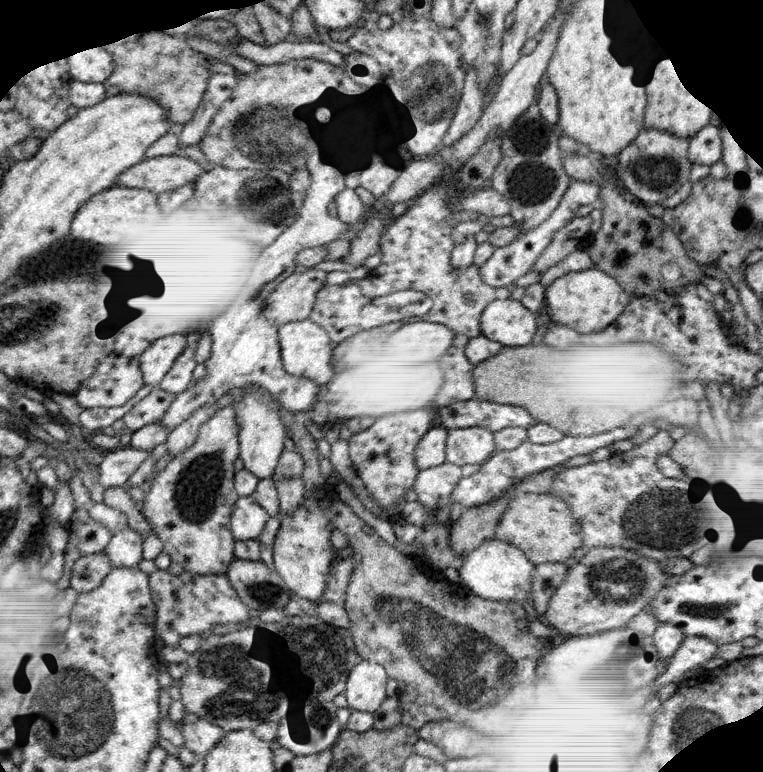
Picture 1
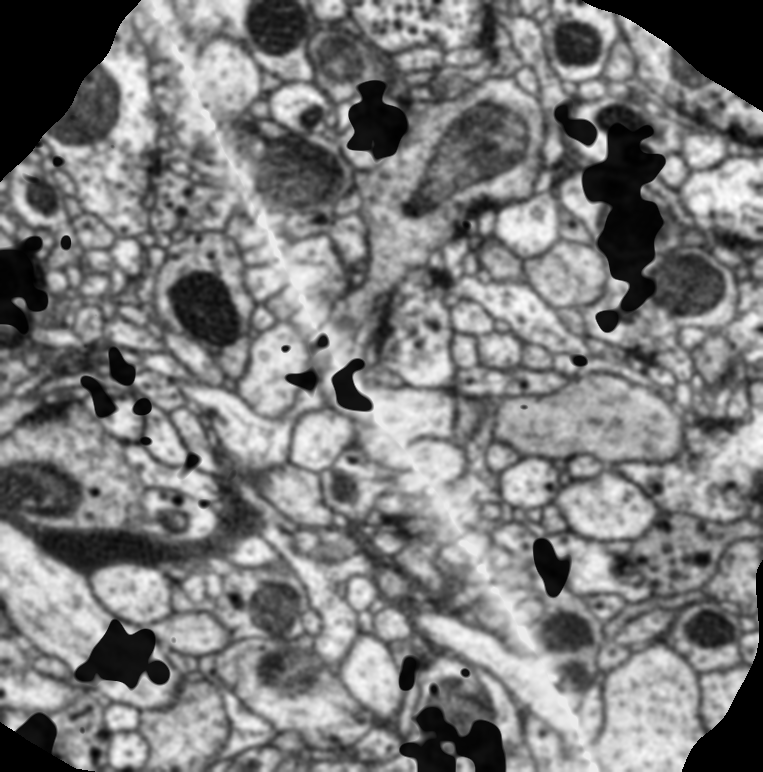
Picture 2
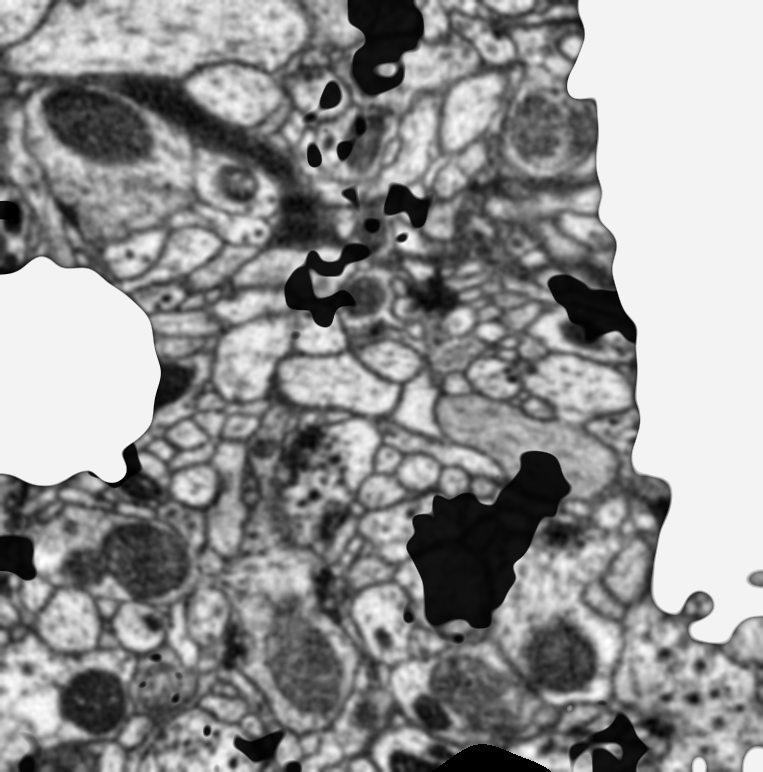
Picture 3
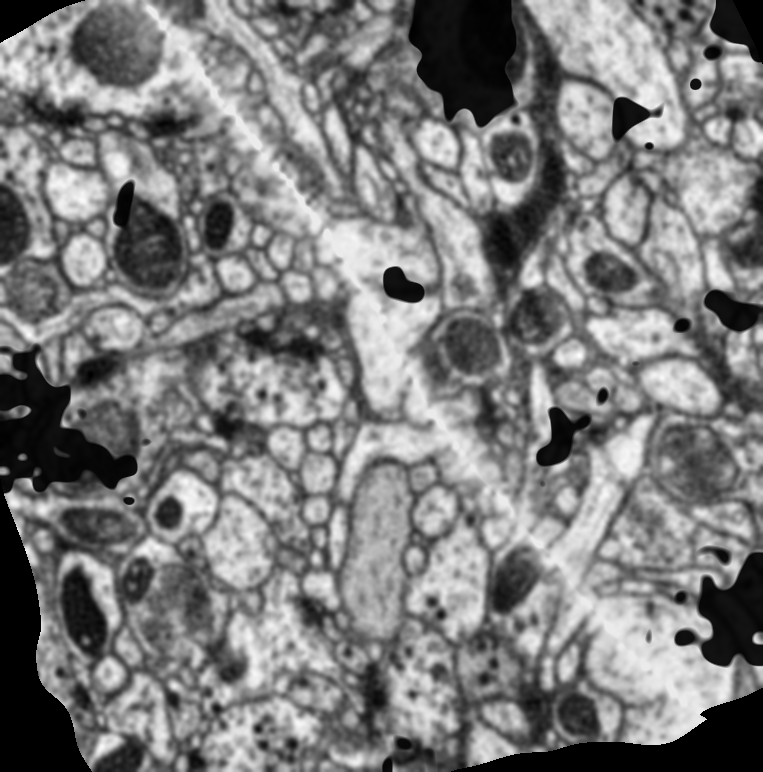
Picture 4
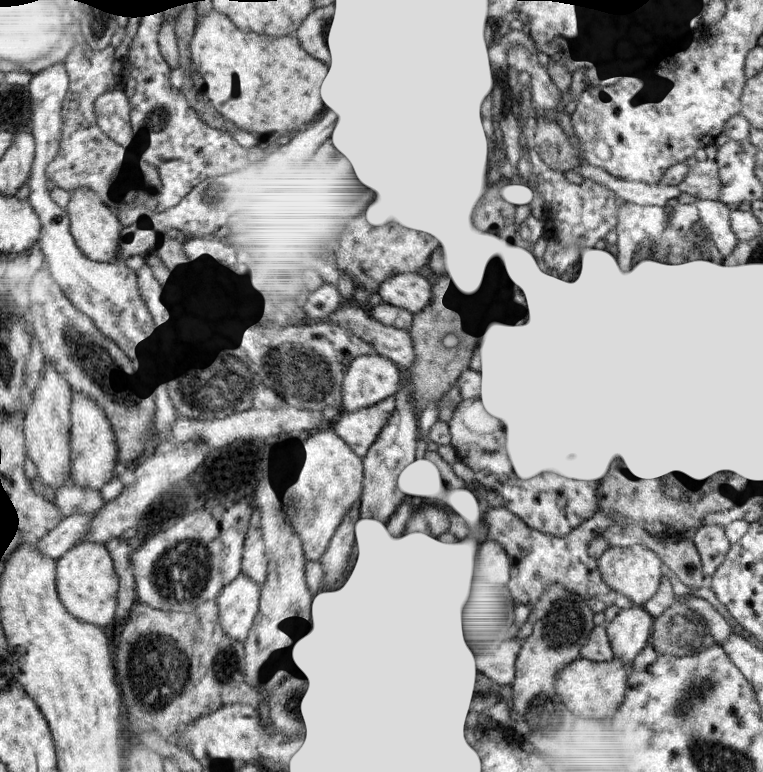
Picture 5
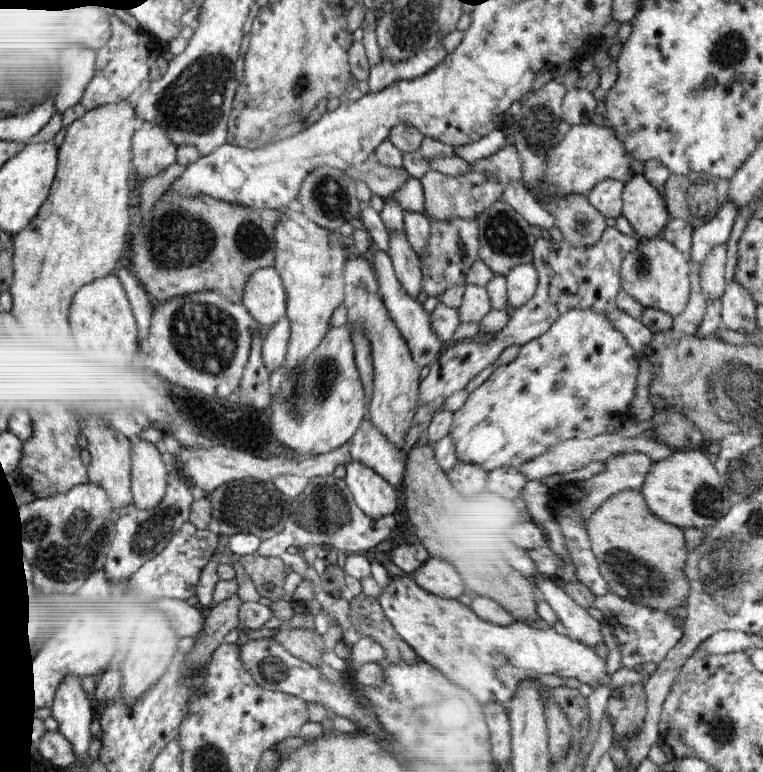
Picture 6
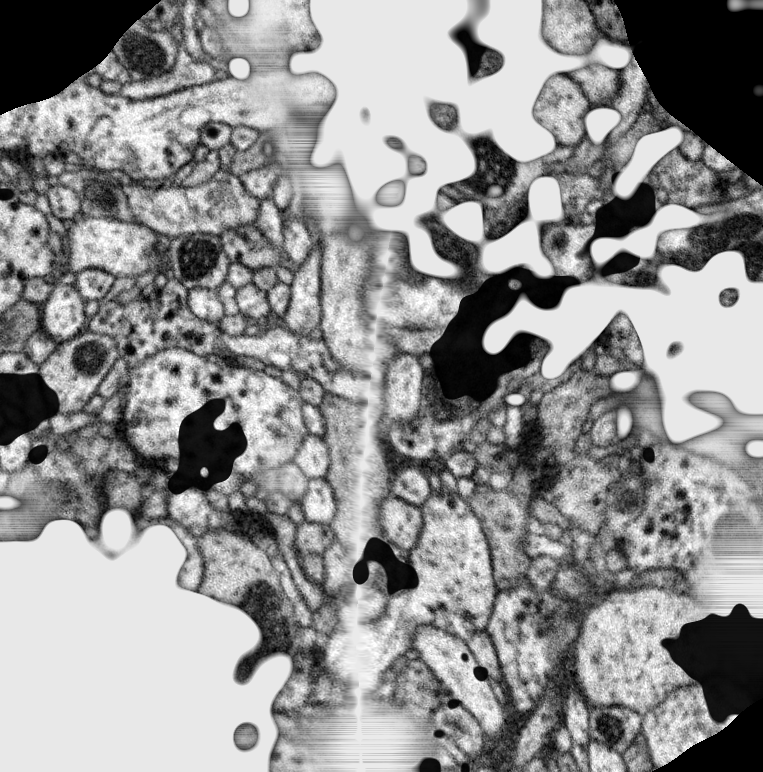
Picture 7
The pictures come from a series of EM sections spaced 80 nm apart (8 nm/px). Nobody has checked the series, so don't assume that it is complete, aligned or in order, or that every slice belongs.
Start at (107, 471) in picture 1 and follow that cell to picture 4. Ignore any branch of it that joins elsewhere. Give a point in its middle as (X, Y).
(336, 126)

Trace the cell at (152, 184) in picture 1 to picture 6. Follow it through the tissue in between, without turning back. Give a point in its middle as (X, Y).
(149, 474)

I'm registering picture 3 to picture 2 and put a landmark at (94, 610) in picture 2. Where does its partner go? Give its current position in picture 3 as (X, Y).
(211, 53)

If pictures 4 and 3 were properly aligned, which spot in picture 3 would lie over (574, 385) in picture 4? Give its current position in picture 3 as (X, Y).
(438, 214)

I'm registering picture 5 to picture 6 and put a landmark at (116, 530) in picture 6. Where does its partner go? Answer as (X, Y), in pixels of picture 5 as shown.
(45, 352)

